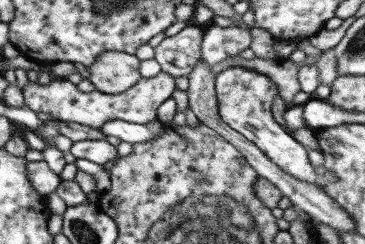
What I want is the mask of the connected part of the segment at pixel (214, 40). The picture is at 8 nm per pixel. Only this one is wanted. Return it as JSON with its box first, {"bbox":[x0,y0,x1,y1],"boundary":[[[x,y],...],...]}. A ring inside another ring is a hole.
{"bbox":[201,21,251,65],"boundary":[[[218,21],[204,31],[202,37],[201,60],[209,65],[221,63],[229,57],[239,55],[251,43],[249,29],[237,26],[223,27]]]}

